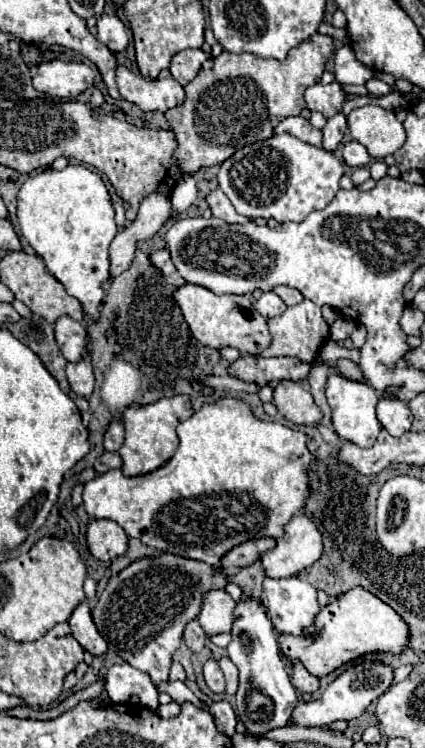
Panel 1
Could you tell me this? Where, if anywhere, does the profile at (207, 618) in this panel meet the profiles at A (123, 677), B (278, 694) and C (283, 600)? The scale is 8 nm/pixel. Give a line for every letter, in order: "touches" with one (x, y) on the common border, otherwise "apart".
A: apart
B: touches (236, 617)
C: apart

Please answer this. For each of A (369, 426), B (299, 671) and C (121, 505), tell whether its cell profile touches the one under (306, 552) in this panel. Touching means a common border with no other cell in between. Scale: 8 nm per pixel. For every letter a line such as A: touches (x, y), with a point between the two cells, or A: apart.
A: apart
B: apart
C: touches (287, 523)

